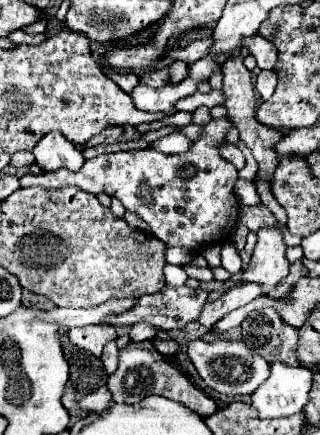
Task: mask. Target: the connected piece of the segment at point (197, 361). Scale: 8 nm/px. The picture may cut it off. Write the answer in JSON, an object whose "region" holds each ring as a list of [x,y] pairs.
{"region":[[[190,341],[188,343],[188,359],[190,363],[196,367],[200,379],[214,389],[216,393],[222,395],[230,395],[230,397],[238,397],[238,395],[252,395],[252,391],[256,391],[258,385],[262,385],[268,379],[270,373],[270,365],[260,359],[260,355],[254,349],[248,349],[242,341]]]}

